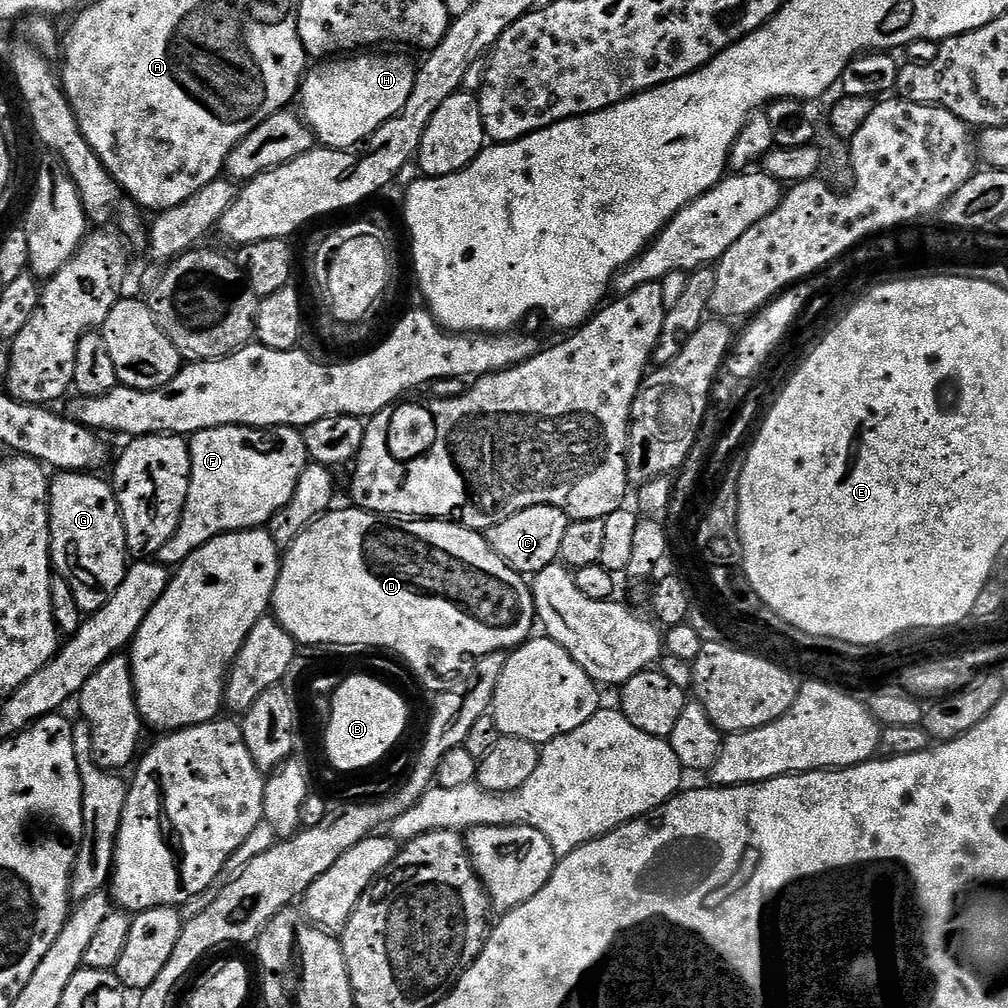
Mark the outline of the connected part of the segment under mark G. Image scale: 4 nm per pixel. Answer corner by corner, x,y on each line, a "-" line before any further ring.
57,471
48,485
48,525
55,575
70,586
81,612
91,614
122,586
130,553
116,491
103,475

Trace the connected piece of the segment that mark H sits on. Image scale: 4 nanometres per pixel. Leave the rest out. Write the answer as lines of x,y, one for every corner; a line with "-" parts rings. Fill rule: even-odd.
352,54
347,58
328,58
315,68
305,71
298,93
299,111
313,137
325,148
347,148
363,145
390,118
400,114
406,106
406,98
414,90
417,65
411,64
404,56
376,56
380,54

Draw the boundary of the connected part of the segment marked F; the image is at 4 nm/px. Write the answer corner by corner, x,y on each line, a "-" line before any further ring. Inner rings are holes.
241,424
207,428
201,432
192,433
188,440
188,449
190,450
190,490
186,498
186,506
182,510
180,521
170,538
170,542
166,542
166,546
162,546
162,550
158,550
155,555
155,559
165,566
184,564
186,558
190,558
190,554
194,554
194,550
206,546
206,542
224,536
227,532
245,532
251,528
264,528
267,526
274,518
274,514
278,514
278,510
282,510
282,506
286,506
286,502
290,502
290,498
294,498
294,486
298,486
298,478
302,478
302,470
306,470
306,466
310,462
306,442
304,441
304,433
298,428
247,428

